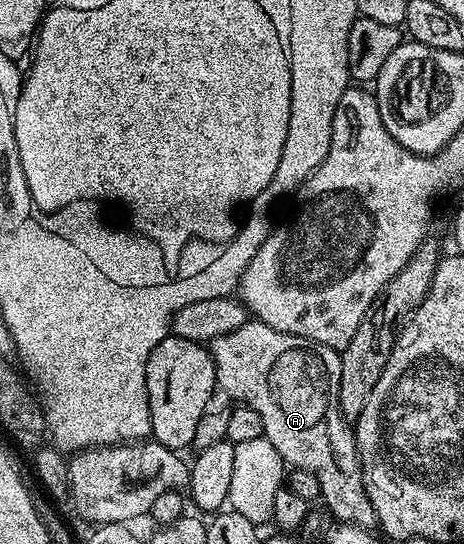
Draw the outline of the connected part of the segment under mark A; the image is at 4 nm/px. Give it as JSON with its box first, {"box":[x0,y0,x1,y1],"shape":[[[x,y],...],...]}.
{"box":[208,320,378,527],"shape":[[[248,320],[234,332],[215,338],[209,343],[208,349],[214,358],[217,389],[228,392],[235,403],[252,408],[256,416],[260,416],[264,437],[276,448],[287,467],[312,472],[312,476],[316,476],[321,501],[329,510],[331,519],[342,524],[373,527],[378,517],[362,484],[360,449],[354,443],[354,434],[350,431],[353,429],[342,420],[338,403],[341,353],[319,342],[309,342],[307,338],[276,332],[276,328],[268,328],[268,324],[257,320]]]}

